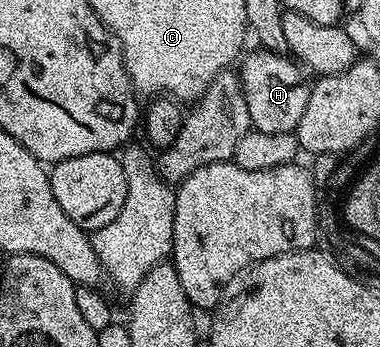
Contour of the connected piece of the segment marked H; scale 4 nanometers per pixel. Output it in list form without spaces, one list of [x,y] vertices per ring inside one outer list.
[[[248,51],[242,57],[243,65],[241,60],[237,68],[239,81],[243,83],[245,106],[249,106],[251,127],[265,134],[294,132],[301,122],[301,114],[305,114],[305,102],[309,102],[311,93],[311,84],[303,77],[304,69],[282,53],[254,51]]]

